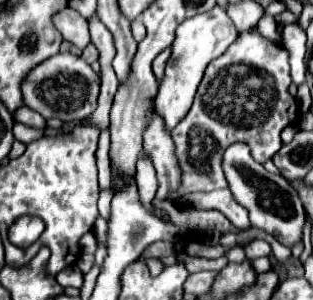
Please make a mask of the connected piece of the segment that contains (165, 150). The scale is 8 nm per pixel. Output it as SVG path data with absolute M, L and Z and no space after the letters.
M153 114L149 128L143 134L143 152L149 154L155 170L157 170L157 198L165 200L167 194L175 192L179 186L179 166L175 158L175 144L171 140L171 134L165 130L163 120Z

